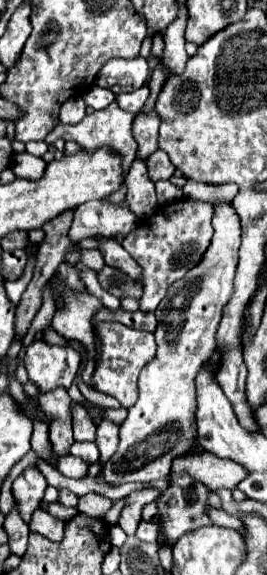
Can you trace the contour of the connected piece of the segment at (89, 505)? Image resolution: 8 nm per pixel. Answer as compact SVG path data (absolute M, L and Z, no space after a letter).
M87 493L87 495L83 495L83 497L79 499L77 509L83 511L83 513L87 513L87 515L99 515L99 517L103 519L105 513L107 513L107 509L111 507L111 503L113 503L113 501L107 499L107 497L103 497L103 495Z

